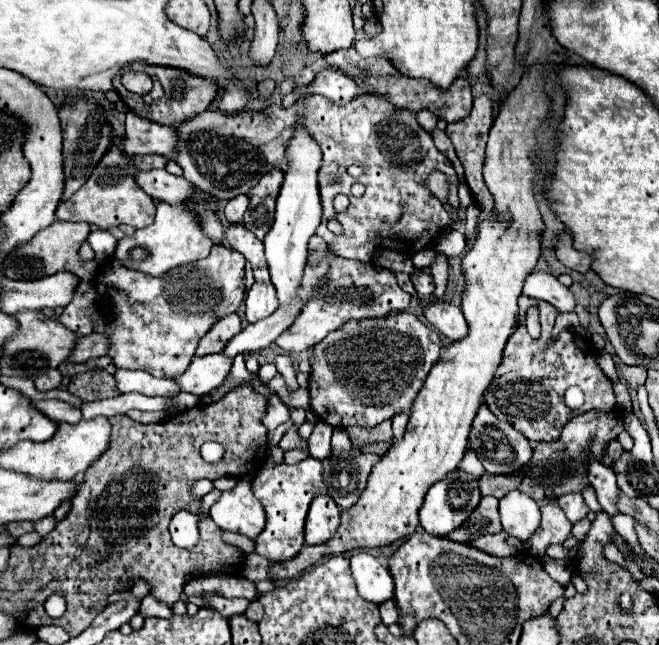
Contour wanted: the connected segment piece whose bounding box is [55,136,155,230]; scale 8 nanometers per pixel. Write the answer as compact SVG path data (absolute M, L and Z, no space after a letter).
M113 136L109 150L103 154L99 164L93 168L87 182L65 202L59 204L55 216L57 220L71 220L71 222L89 222L103 230L113 228L117 224L131 224L133 228L143 228L151 224L155 216L155 204L151 196L147 196L137 180L137 168L129 154L123 152L123 138Z

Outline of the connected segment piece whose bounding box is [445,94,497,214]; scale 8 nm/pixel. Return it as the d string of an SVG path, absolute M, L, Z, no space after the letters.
M481 94L473 100L473 110L471 114L461 120L461 122L453 122L453 124L447 124L447 136L451 138L453 146L455 146L455 152L461 160L461 164L465 166L465 180L467 180L467 186L469 190L473 192L473 198L477 202L477 206L485 212L485 214L495 214L495 204L493 204L493 196L491 192L487 190L487 184L483 180L483 164L485 164L485 144L487 144L487 134L489 134L489 128L491 128L491 122L493 122L493 100L487 96L487 94Z

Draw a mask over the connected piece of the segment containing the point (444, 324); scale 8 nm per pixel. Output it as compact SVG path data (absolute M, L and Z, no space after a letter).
M433 302L425 306L425 318L453 342L467 336L467 320L461 308L451 302Z

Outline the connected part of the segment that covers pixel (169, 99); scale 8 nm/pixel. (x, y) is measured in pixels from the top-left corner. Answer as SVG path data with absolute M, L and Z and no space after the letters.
M131 64L131 70L141 70L145 74L149 74L153 78L153 88L149 94L145 96L137 96L131 94L129 90L125 90L121 86L121 76L115 76L113 86L119 92L121 100L127 104L129 110L133 110L137 116L143 116L151 122L157 124L167 124L167 126L177 126L185 120L195 118L197 114L205 112L209 108L209 104L213 102L213 98L219 92L219 84L215 80L191 74L187 70L181 68L171 68L171 66L153 66L153 64Z

